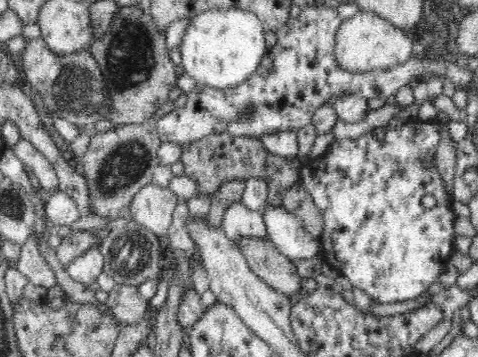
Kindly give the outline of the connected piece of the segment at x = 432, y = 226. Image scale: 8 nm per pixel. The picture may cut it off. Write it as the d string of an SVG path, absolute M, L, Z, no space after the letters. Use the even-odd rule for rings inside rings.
M415 118L413 121L403 123L397 126L384 125L383 140L378 140L370 131L361 135L358 139L336 139L328 150L320 157L310 160L309 166L312 169L314 179L312 181L299 182L304 185L306 191L310 192L311 199L316 205L320 217L322 218L323 231L319 238L320 252L325 266L329 267L331 273L344 275L356 289L361 289L366 295L369 295L376 304L402 303L410 299L418 299L424 294L430 294L432 290L438 287L439 277L446 270L450 256L453 252L454 239L454 221L457 217L452 211L452 203L448 193L448 186L445 178L441 176L435 161L435 152L440 141L440 127L435 122L420 121ZM424 195L432 195L436 199L436 205L427 209L422 205L420 199Z

